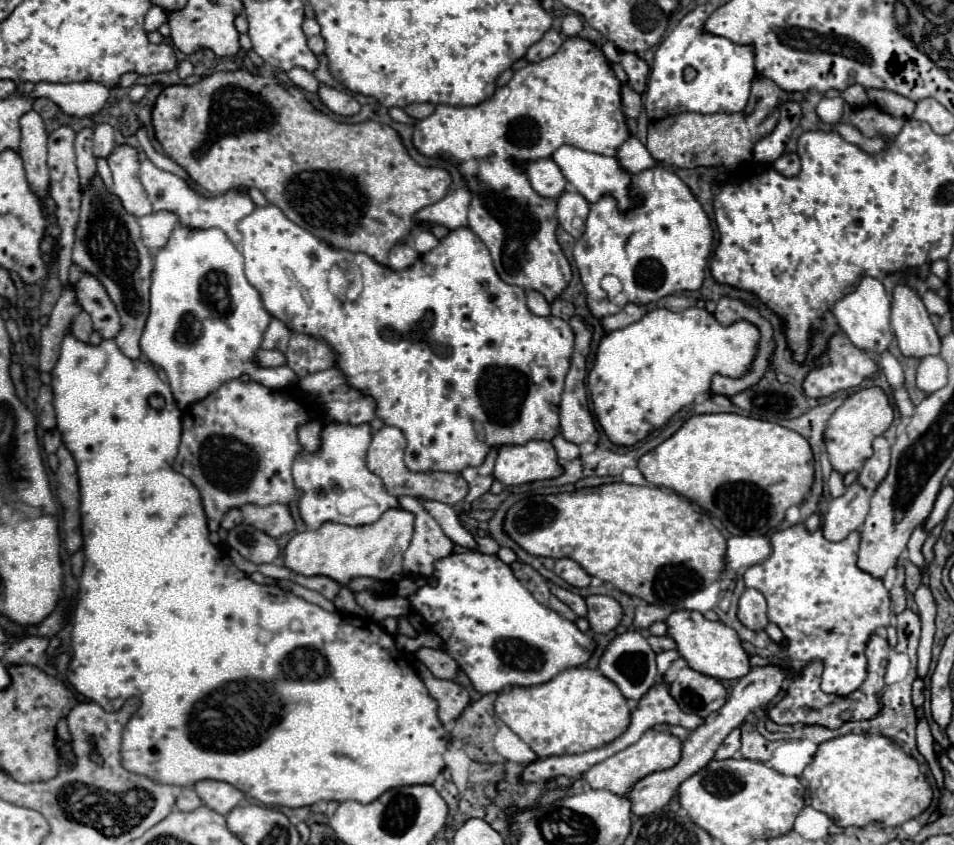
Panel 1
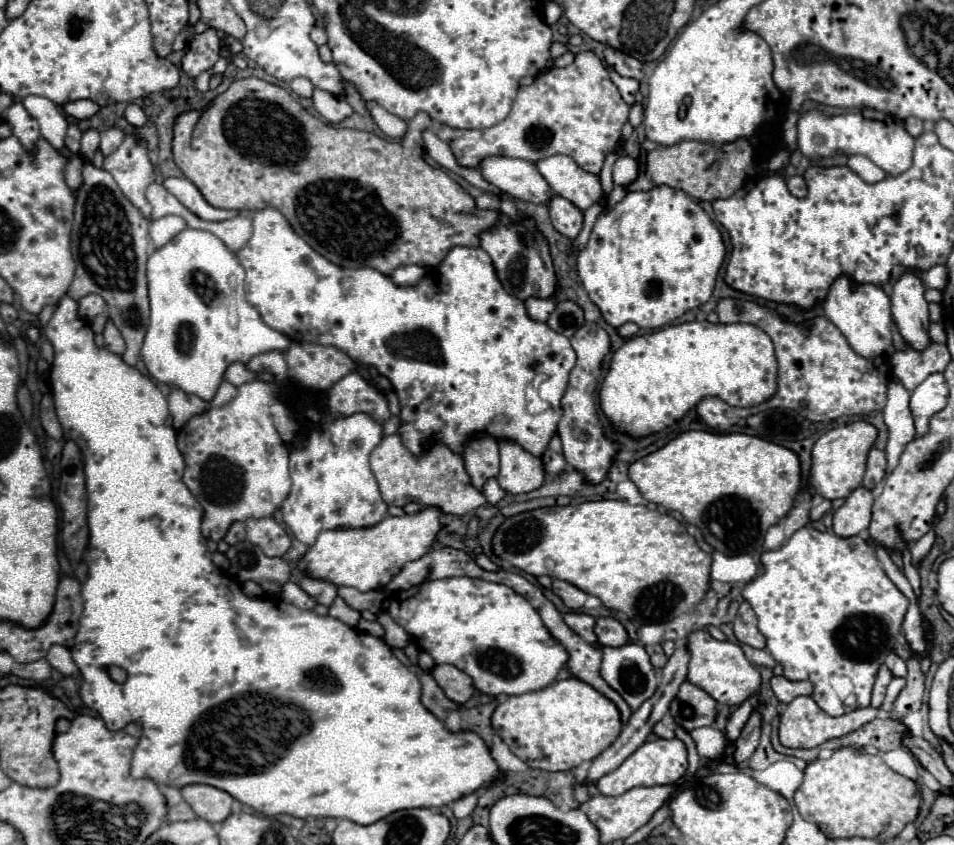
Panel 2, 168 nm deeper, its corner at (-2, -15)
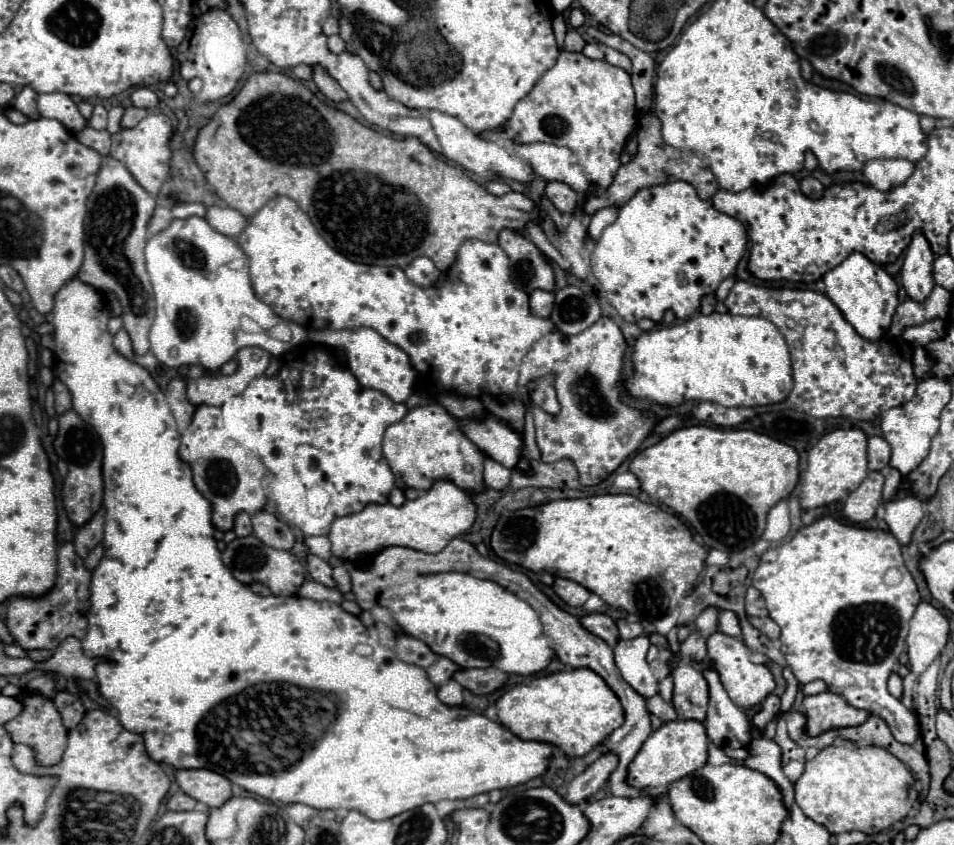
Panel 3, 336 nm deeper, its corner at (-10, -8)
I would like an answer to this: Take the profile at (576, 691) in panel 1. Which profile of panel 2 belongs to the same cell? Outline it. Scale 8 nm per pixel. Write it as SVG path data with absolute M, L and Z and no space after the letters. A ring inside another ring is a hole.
M567 678L543 690L509 696L495 708L491 726L517 758L531 768L555 772L573 770L581 762L599 756L615 742L623 722L617 706L609 698L577 678Z

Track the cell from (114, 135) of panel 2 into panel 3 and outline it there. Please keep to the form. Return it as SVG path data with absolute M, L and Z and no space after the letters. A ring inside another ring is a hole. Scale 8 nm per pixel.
M127 107L123 111L123 117L121 117L121 129L133 129L143 117L147 117L149 111L145 109L137 109L137 107Z

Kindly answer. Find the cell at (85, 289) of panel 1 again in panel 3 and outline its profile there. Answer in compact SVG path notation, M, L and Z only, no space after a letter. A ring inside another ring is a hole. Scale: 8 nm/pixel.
M119 329L119 331L115 333L113 345L115 345L115 349L117 349L123 357L127 357L127 359L133 359L133 357L135 357L133 345L131 345L131 339L129 339L129 333L127 333L125 329Z

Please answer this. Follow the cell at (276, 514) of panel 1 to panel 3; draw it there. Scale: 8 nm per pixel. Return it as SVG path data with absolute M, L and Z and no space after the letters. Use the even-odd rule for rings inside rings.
M257 511L253 515L253 533L273 549L291 549L295 543L291 527L269 511Z

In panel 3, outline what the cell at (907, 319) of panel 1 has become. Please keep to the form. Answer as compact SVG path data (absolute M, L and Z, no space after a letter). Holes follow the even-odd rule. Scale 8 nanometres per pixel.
M917 231L913 235L911 245L907 247L905 263L901 269L901 283L903 283L903 289L909 299L925 301L931 295L931 291L935 287L933 273L931 273L933 261L935 261L935 257L931 253L927 239L923 237L923 233Z

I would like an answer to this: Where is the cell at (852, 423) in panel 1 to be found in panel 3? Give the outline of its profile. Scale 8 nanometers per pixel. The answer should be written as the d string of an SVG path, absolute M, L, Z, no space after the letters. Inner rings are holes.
M835 429L809 451L809 463L801 477L801 507L813 509L845 499L867 477L867 435L863 429Z

